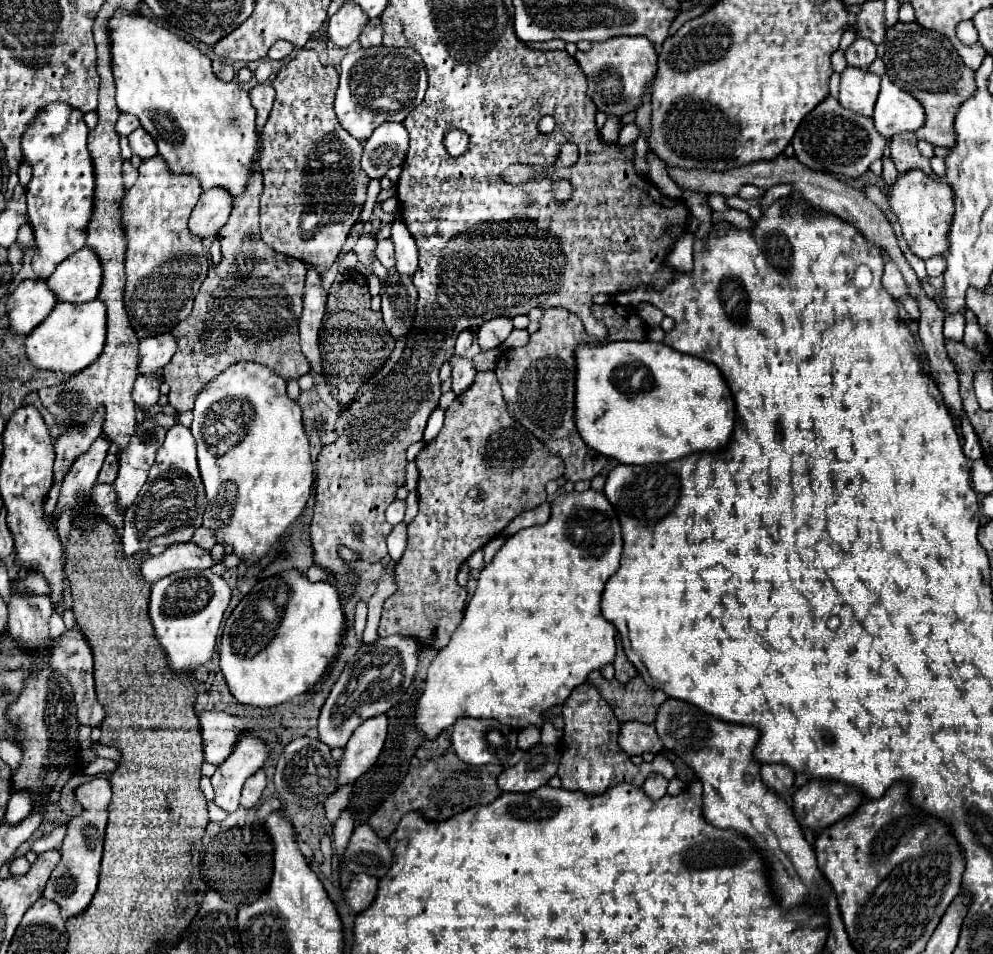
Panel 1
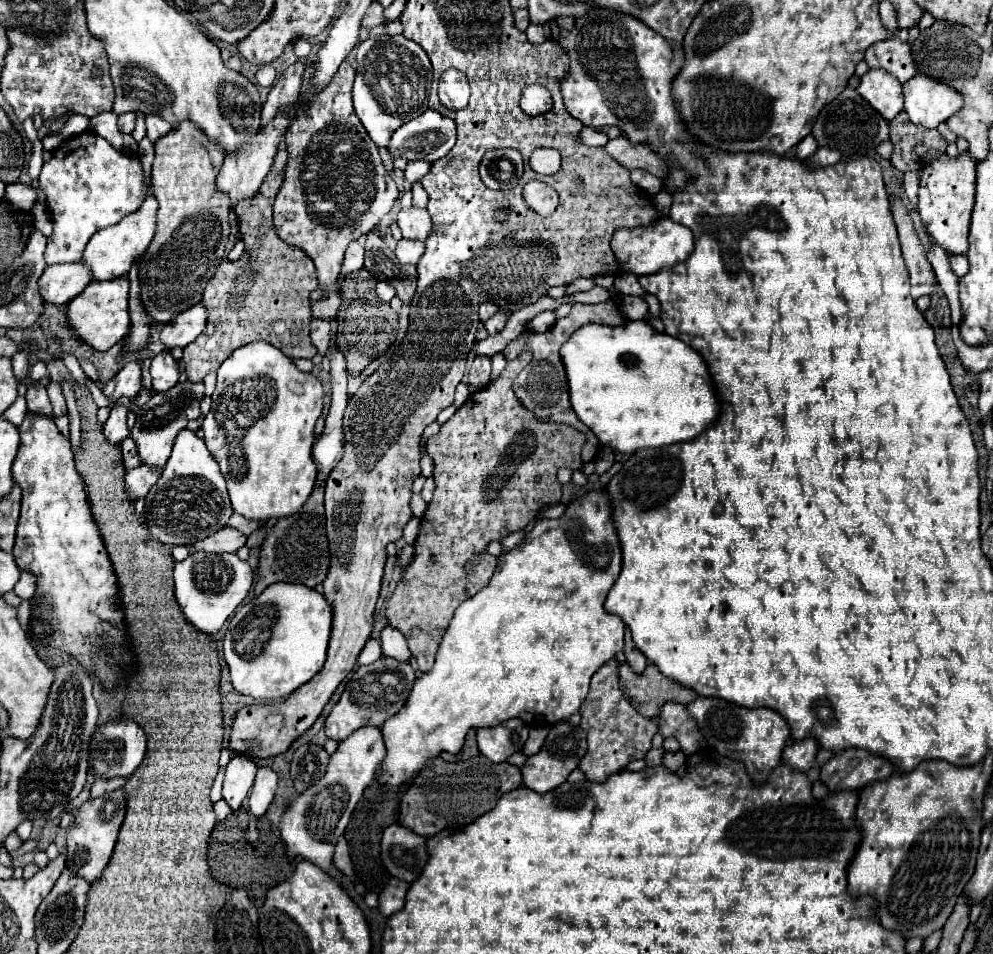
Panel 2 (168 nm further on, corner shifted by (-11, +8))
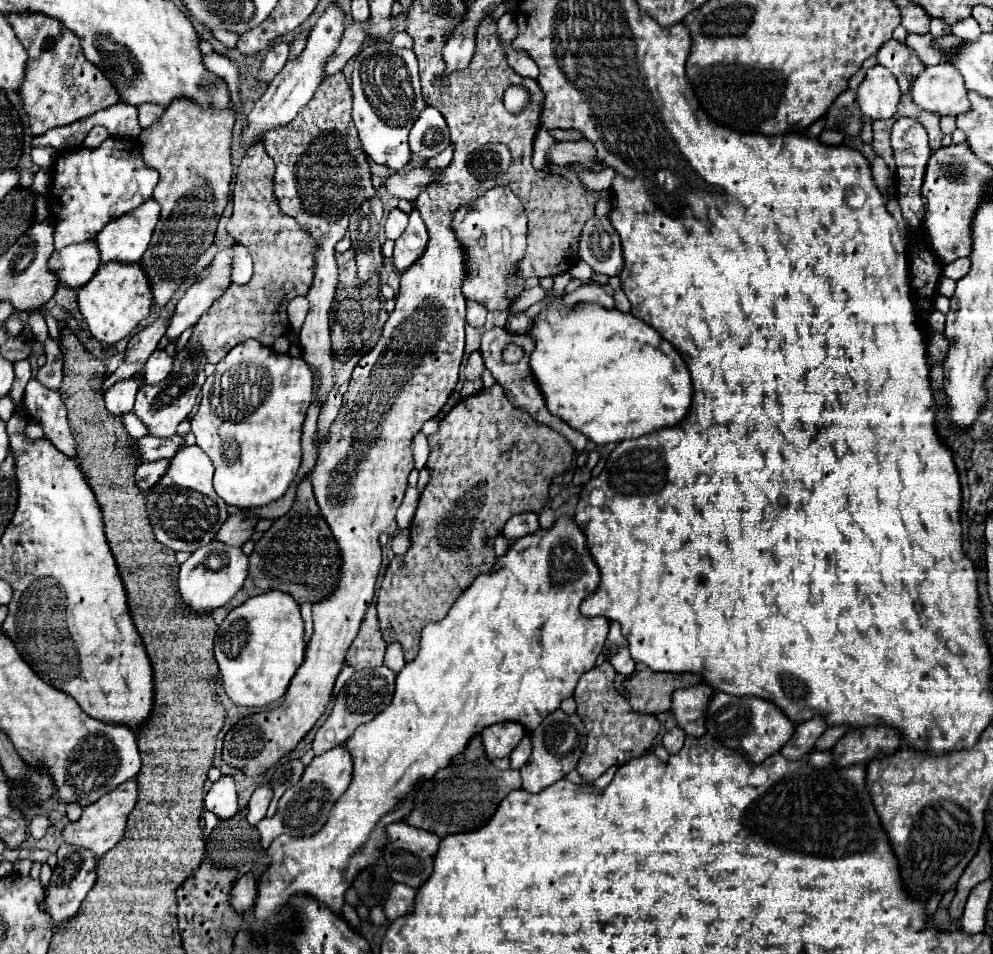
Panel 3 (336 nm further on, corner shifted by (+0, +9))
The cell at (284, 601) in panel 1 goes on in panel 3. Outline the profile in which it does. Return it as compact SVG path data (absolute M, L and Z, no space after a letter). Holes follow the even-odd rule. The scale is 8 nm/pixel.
M271 589L235 607L215 635L219 677L231 701L237 705L263 707L283 697L289 681L303 663L305 645L301 611L289 593Z

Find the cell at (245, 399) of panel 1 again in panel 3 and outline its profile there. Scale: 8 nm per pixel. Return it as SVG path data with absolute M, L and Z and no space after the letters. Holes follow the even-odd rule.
M255 339L235 345L215 365L213 375L207 377L201 389L199 409L191 419L191 431L197 437L197 445L215 465L215 491L227 505L241 509L269 505L281 499L295 481L301 465L301 425L313 393L311 377L311 369L303 359L277 355L271 347Z

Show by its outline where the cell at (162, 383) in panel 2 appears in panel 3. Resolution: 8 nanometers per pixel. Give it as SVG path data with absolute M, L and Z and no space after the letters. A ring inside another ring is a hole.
M157 349L147 359L147 365L143 369L143 381L147 385L157 385L159 381L163 381L171 373L171 367L173 367L173 357L167 355L165 351Z

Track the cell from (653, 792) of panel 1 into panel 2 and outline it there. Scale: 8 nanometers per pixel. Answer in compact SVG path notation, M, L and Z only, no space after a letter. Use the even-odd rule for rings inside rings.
M678 750L678 752L674 752L674 754L672 754L672 752L666 752L666 754L664 754L664 762L662 762L662 764L664 764L664 766L668 766L670 770L676 770L678 766L682 766L682 764L684 764L684 760L686 760L686 754L684 754L682 750Z

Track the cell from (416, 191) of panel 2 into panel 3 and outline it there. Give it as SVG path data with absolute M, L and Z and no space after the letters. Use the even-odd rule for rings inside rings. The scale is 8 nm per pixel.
M413 207L405 233L395 241L395 251L393 251L395 267L399 271L405 271L409 265L413 265L413 261L419 259L425 247L427 247L427 229L421 221L418 209Z

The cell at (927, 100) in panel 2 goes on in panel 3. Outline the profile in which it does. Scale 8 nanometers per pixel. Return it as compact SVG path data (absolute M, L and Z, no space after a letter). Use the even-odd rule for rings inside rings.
M951 63L925 67L911 83L909 95L919 109L941 117L959 115L971 107L963 77Z

